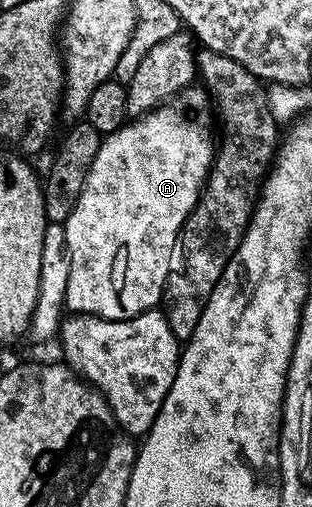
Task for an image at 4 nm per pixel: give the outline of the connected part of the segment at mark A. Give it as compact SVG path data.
M193 84L182 90L176 98L170 98L168 102L156 106L148 114L126 121L124 126L102 137L101 147L95 156L95 164L91 164L91 172L87 172L87 180L79 196L79 204L75 204L75 212L71 212L71 216L63 223L71 260L71 276L67 276L65 305L73 314L93 314L97 318L123 322L126 318L134 318L136 314L144 314L146 310L154 309L162 301L165 281L168 280L169 272L175 266L175 251L179 246L181 230L185 227L185 221L188 220L191 211L197 207L197 201L201 199L201 191L205 188L205 181L209 178L209 169L213 166L215 130L213 134L212 128L209 127L212 122L214 125L210 95L200 85Z

